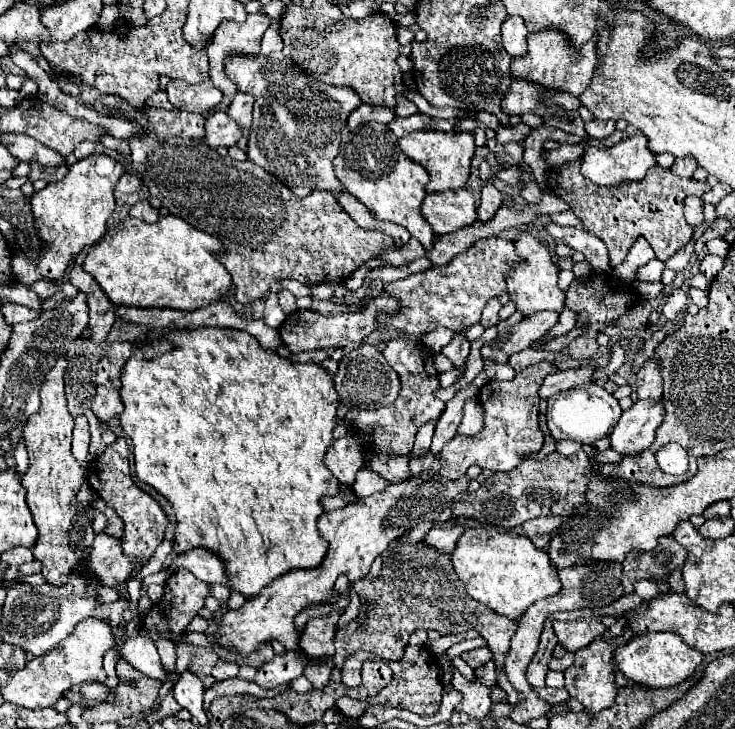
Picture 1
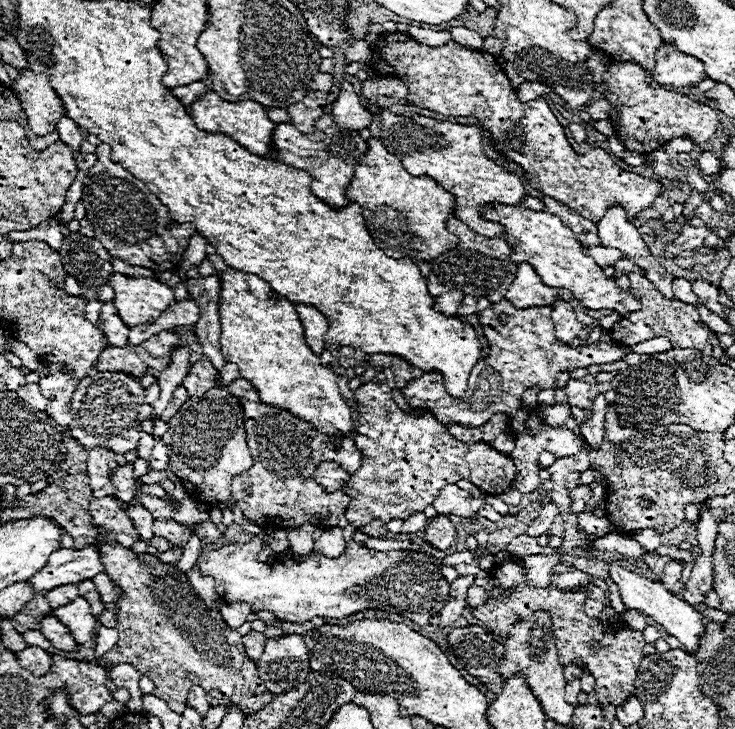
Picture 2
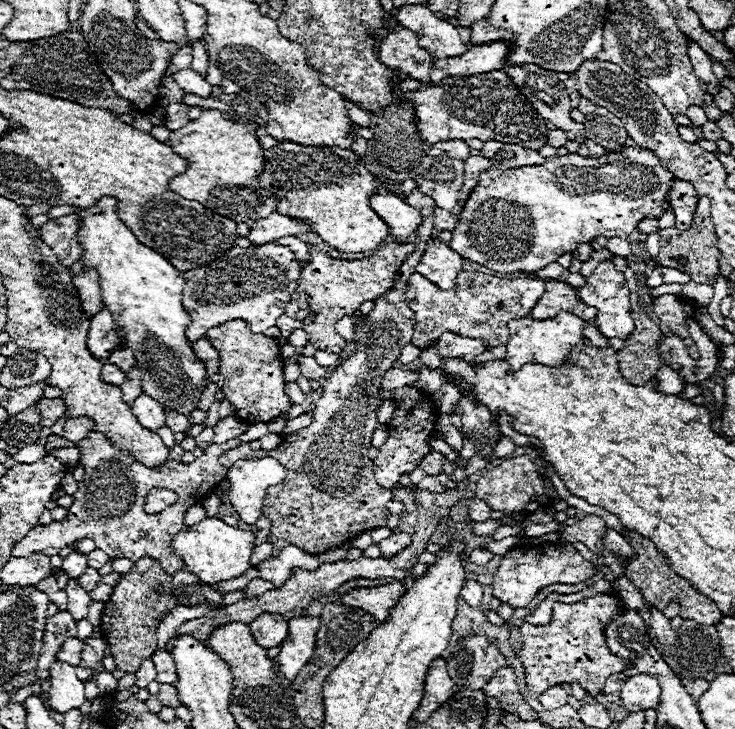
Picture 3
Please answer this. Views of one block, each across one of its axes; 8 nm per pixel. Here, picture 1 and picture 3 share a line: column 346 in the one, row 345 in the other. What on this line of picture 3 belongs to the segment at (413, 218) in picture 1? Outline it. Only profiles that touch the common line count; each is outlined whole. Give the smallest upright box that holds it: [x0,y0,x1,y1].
[78,196,206,414]

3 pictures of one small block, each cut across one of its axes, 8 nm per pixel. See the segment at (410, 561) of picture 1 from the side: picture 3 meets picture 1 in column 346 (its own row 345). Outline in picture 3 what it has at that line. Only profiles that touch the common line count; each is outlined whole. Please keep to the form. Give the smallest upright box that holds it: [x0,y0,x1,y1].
[618,328,662,386]

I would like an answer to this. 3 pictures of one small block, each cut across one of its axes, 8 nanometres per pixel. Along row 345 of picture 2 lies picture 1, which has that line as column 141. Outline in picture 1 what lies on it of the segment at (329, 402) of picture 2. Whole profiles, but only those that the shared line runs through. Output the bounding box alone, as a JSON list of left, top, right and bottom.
[82,216,230,312]

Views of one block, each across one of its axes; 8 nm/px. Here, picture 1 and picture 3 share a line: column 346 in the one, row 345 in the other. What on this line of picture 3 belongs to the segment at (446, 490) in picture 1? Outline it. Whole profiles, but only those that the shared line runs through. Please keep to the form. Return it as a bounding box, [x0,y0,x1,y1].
[506,312,584,370]

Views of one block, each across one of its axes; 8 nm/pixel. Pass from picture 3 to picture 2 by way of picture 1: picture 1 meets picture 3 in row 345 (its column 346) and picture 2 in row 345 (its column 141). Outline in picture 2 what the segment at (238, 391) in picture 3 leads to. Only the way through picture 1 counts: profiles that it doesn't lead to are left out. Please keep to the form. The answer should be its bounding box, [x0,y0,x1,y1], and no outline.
[96,332,180,378]

